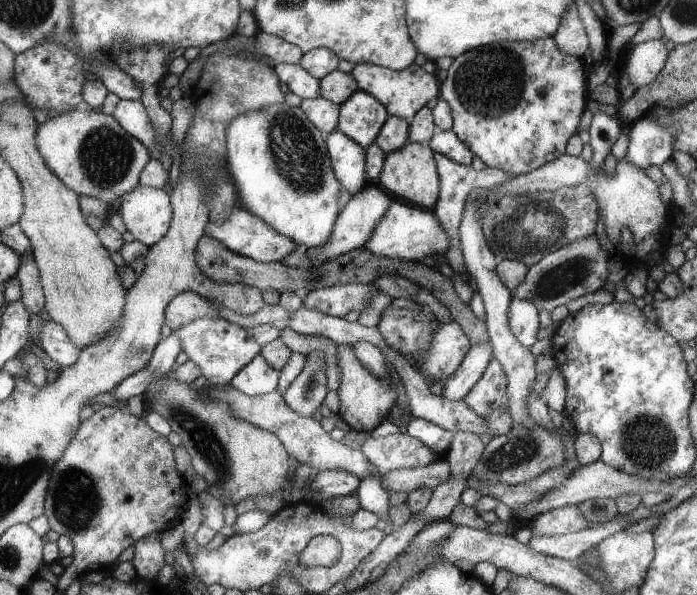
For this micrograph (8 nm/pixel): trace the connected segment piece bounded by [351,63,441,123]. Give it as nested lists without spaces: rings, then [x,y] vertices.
[[[360,63],[355,66],[351,74],[361,91],[378,96],[378,100],[382,100],[381,103],[386,104],[386,108],[390,108],[389,116],[403,118],[408,123],[412,122],[412,118],[420,106],[428,104],[432,98],[438,96],[438,92],[441,92],[438,80],[434,76],[430,76],[428,72],[424,72],[416,63],[412,63],[408,68],[400,71],[384,68],[377,64]]]

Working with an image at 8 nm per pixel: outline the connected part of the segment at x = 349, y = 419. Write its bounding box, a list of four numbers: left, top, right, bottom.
[337,345,398,433]

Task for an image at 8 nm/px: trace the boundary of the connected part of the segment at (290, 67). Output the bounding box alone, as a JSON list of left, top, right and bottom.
[275,63,319,99]

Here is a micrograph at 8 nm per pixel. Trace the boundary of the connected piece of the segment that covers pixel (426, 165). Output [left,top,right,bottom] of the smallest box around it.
[378,142,441,211]

